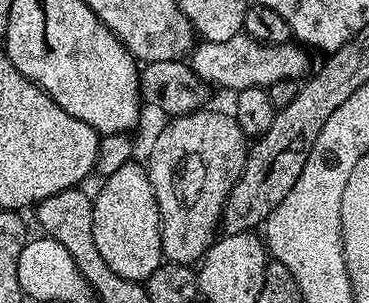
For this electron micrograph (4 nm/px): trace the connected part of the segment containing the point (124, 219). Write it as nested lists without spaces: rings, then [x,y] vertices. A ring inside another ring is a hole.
[[[139,160],[127,161],[118,171],[111,173],[109,177],[103,178],[104,186],[100,194],[95,194],[92,202],[94,211],[94,243],[92,244],[95,256],[100,256],[103,268],[109,269],[114,275],[122,275],[127,281],[147,282],[154,271],[163,265],[166,258],[162,251],[162,235],[160,234],[160,212],[156,202],[156,189],[150,183],[148,170]]]

